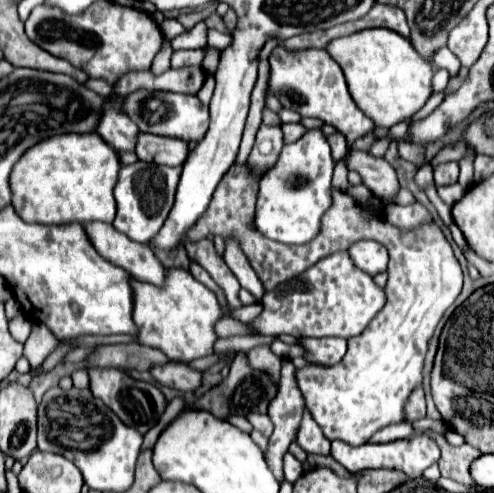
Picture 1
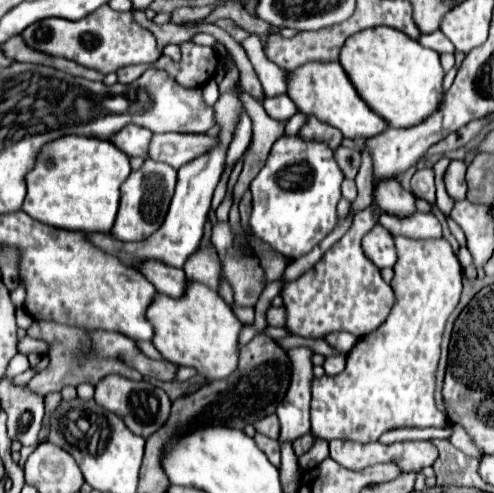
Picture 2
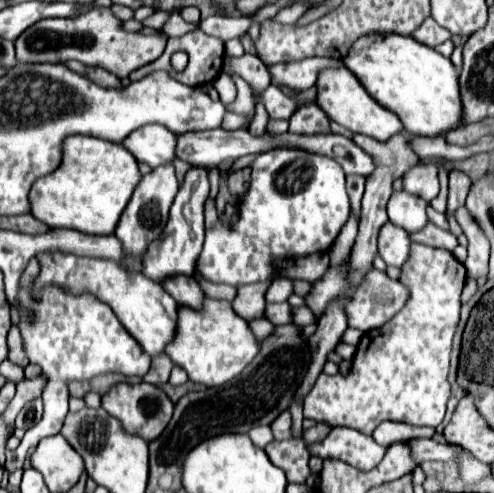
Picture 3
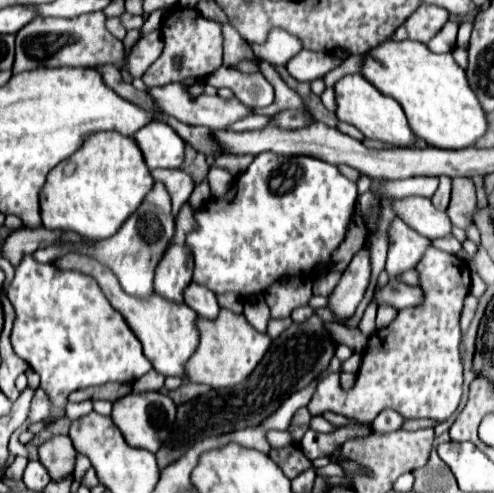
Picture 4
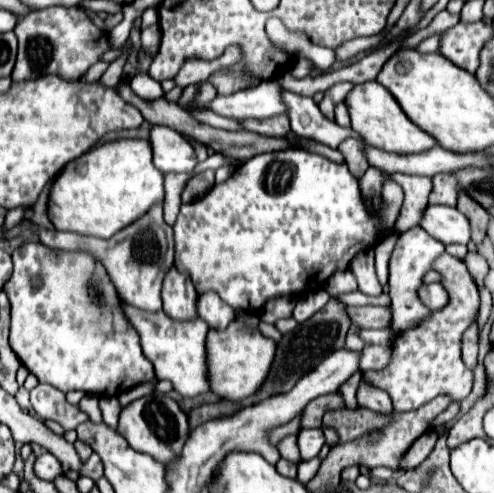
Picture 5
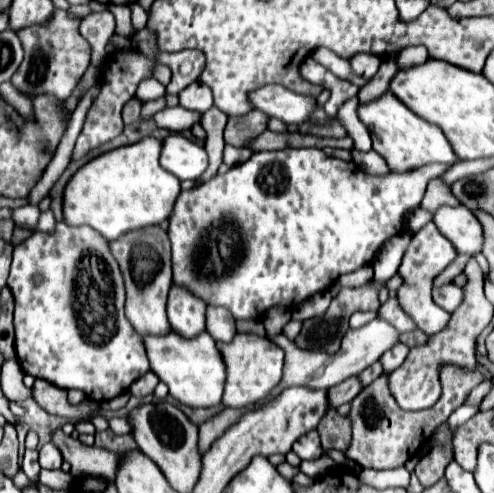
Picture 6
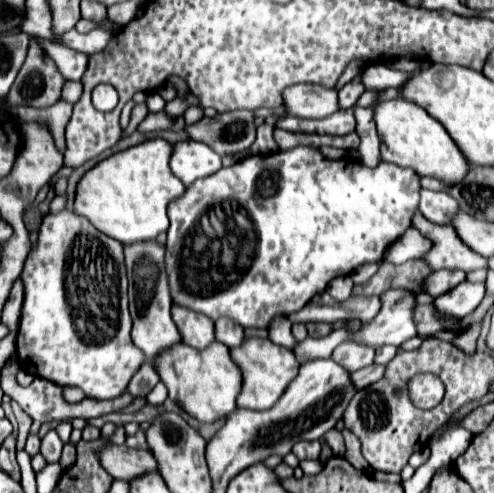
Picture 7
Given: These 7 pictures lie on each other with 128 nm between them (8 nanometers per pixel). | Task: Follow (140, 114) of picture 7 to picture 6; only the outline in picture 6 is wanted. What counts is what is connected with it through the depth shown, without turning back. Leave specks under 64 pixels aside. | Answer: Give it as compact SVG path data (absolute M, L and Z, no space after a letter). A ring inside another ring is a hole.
M164 96L158 98L158 100L154 100L154 102L146 102L146 104L142 106L142 118L150 118L150 116L154 116L156 112L160 112L162 108L166 108L166 98L164 98Z

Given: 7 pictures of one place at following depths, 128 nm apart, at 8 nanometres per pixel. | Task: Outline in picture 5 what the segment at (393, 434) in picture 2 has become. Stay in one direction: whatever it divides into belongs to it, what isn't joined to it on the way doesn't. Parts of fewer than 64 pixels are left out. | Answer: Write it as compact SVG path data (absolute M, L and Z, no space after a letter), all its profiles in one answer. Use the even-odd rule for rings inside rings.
M360 382L360 388L358 388L358 402L364 404L364 408L370 408L382 414L388 414L394 410L390 396L386 396L382 390L370 390L370 386L366 388L364 382Z

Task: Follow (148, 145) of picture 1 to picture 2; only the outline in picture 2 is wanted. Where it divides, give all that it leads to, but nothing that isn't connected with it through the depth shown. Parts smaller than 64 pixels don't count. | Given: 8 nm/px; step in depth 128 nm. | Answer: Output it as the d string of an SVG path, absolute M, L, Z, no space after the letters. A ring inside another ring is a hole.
M154 134L148 158L166 162L178 170L190 160L206 154L214 144L216 136L208 134Z

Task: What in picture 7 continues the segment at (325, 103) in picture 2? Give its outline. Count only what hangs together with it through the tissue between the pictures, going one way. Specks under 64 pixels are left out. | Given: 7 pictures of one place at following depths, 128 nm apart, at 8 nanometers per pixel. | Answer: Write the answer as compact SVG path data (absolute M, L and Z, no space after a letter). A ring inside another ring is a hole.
M386 100L376 106L376 128L382 140L380 156L384 162L392 162L402 168L412 168L420 176L434 176L444 182L458 184L468 174L468 160L458 150L444 126L434 120L424 108L414 102Z

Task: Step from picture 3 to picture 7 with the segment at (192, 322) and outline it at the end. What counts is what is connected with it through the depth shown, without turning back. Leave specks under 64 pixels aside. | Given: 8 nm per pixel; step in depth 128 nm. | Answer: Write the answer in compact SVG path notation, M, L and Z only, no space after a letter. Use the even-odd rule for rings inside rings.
M246 336L240 348L230 348L230 356L244 376L244 388L240 390L240 400L236 400L238 408L250 408L250 410L272 408L276 400L284 394L286 386L296 378L298 368L300 368L292 350L278 346L268 338Z

